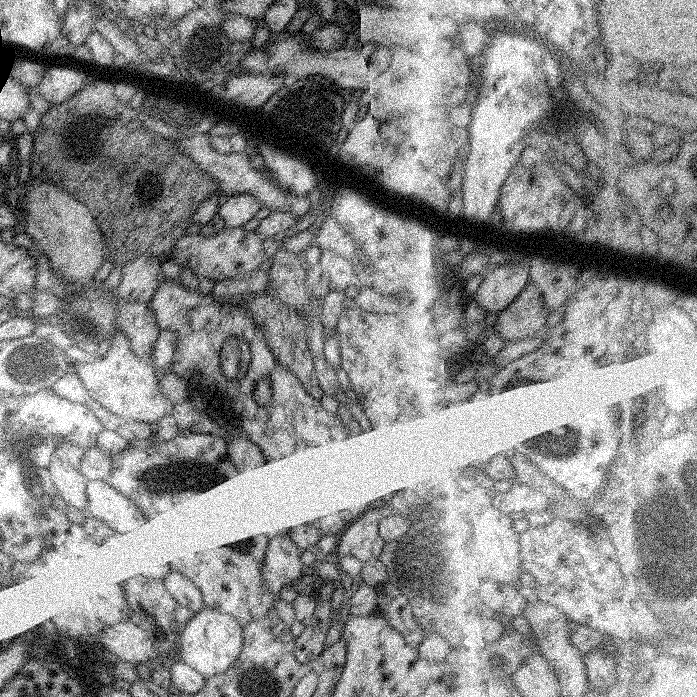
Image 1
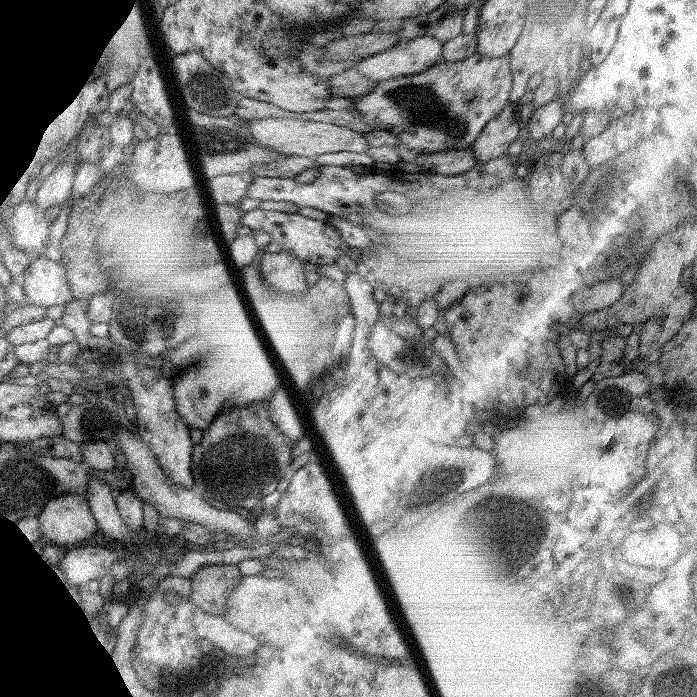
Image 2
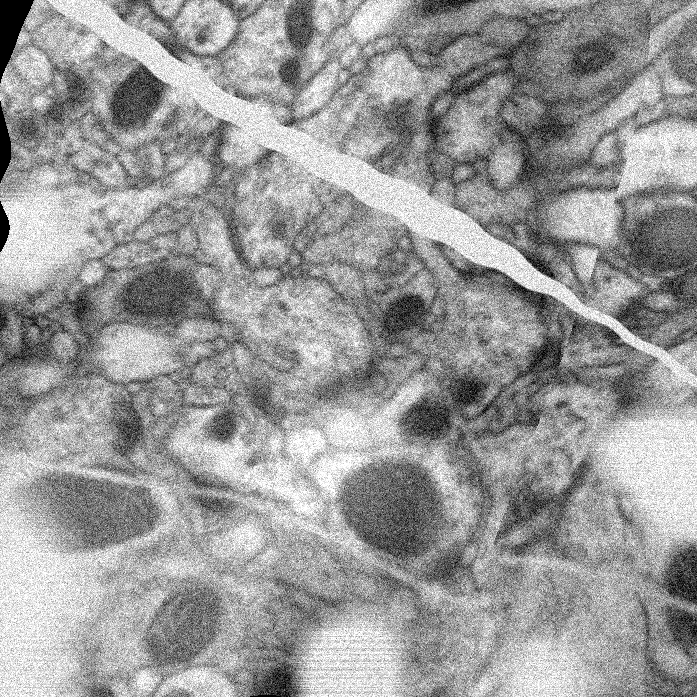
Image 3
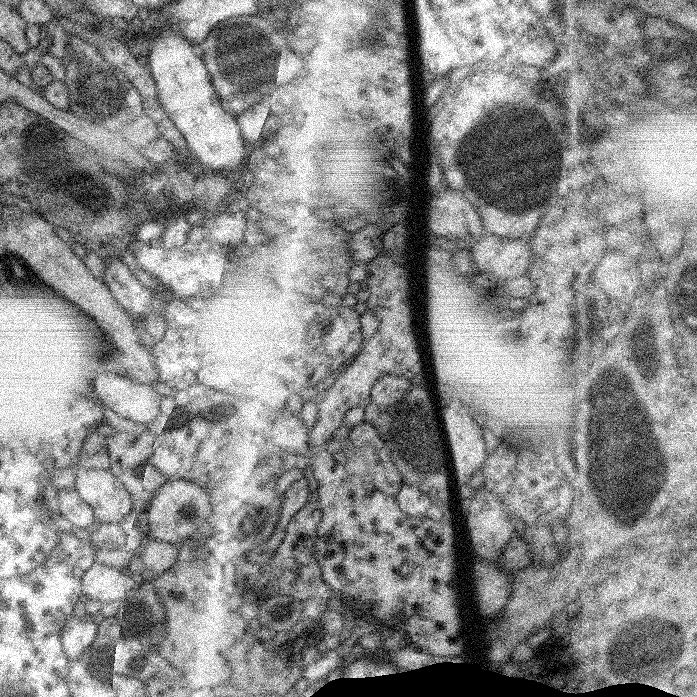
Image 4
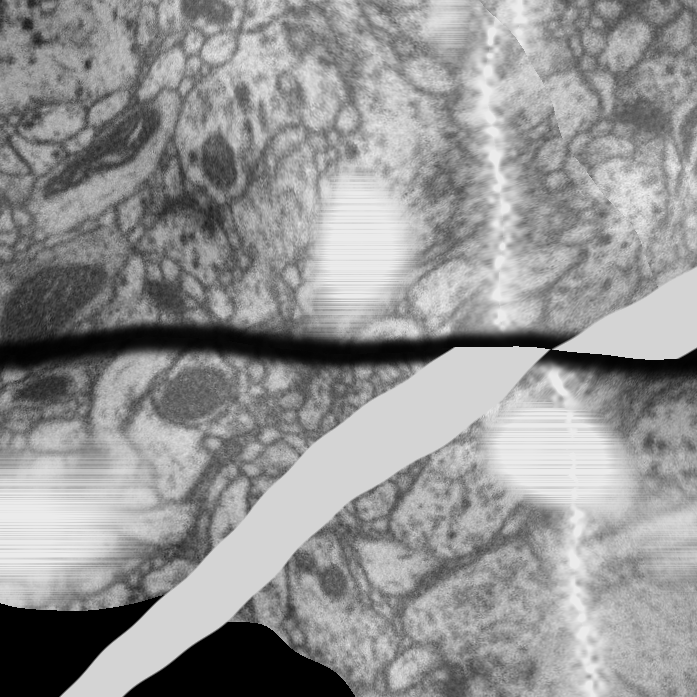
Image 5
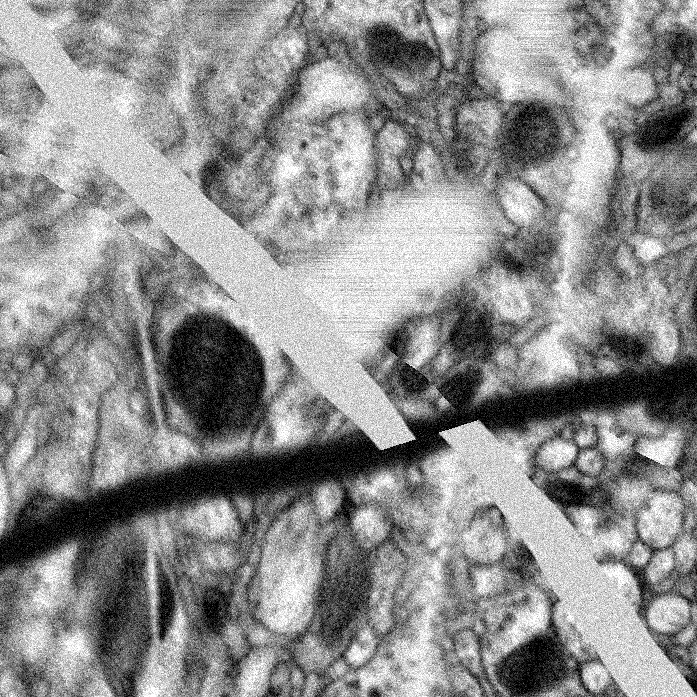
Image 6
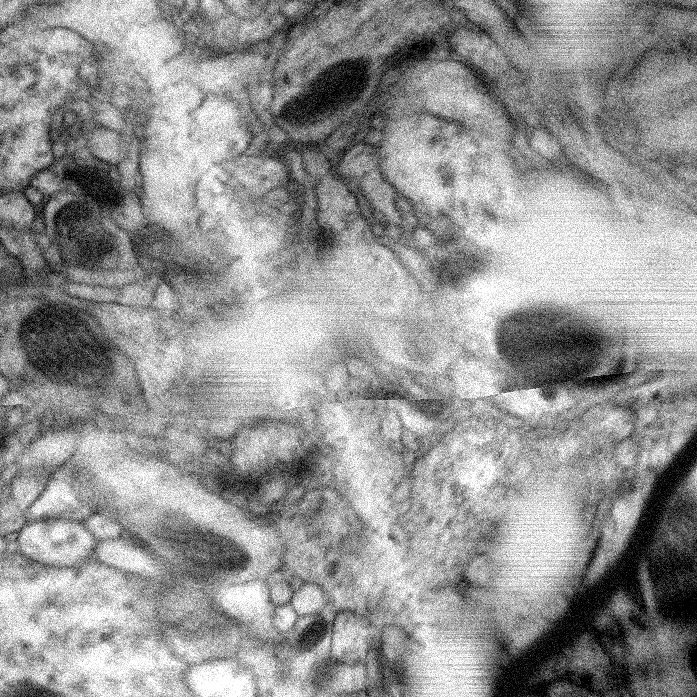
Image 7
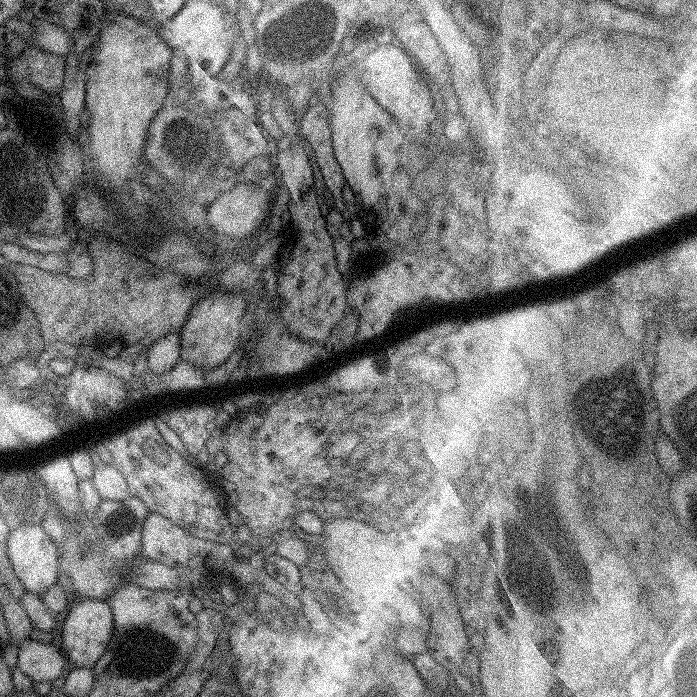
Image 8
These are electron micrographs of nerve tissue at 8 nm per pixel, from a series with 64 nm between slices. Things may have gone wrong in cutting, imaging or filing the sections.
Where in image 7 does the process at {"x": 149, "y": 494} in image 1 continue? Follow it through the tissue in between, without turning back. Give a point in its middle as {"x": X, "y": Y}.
{"x": 289, "y": 677}

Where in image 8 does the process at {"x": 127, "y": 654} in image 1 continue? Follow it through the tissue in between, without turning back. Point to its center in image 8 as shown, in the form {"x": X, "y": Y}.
{"x": 42, "y": 663}

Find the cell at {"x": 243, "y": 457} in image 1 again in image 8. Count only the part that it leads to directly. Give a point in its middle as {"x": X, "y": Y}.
{"x": 108, "y": 483}

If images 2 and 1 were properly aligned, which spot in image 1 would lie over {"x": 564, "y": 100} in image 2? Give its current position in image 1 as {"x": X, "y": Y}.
{"x": 330, "y": 612}

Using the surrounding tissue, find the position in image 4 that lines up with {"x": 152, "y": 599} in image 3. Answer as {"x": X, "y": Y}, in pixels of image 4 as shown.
{"x": 696, "y": 348}

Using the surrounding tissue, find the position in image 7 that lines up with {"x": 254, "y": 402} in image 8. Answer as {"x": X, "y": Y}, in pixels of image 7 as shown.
{"x": 433, "y": 431}

